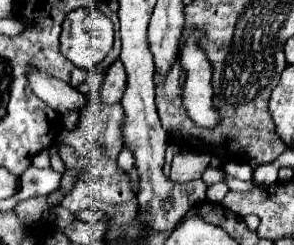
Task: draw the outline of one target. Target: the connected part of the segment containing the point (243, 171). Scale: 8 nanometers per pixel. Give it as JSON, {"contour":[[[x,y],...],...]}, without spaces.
{"contour":[[[230,159],[226,165],[224,165],[224,171],[234,177],[234,179],[242,179],[242,181],[248,181],[252,177],[252,167],[248,163],[242,163],[242,161],[234,161]]]}

